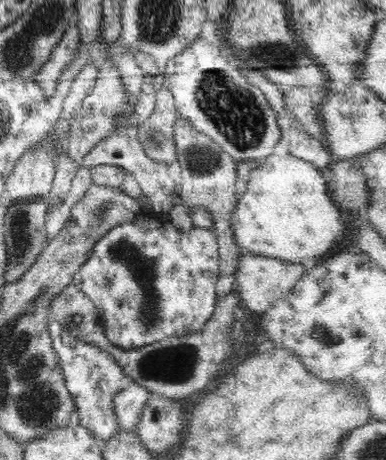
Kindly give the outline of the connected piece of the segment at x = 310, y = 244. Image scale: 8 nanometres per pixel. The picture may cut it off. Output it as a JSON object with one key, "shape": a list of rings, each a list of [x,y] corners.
{"shape":[[[272,154],[268,155],[268,159],[262,163],[262,167],[258,167],[252,173],[246,193],[238,199],[236,209],[232,211],[230,228],[234,230],[234,240],[242,249],[240,252],[300,264],[306,259],[320,261],[336,250],[347,247],[346,237],[352,233],[350,220],[348,220],[350,213],[334,203],[332,196],[328,194],[326,179],[313,163],[294,155],[278,157],[278,155]]]}

